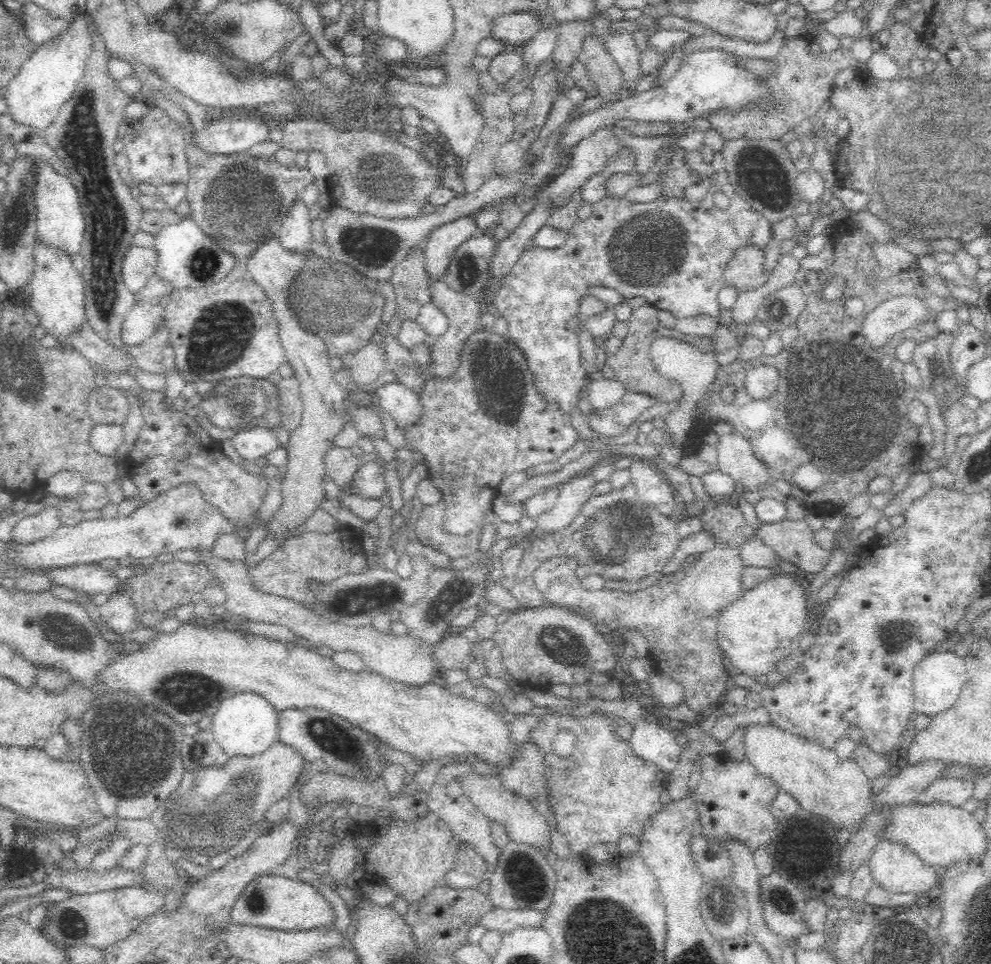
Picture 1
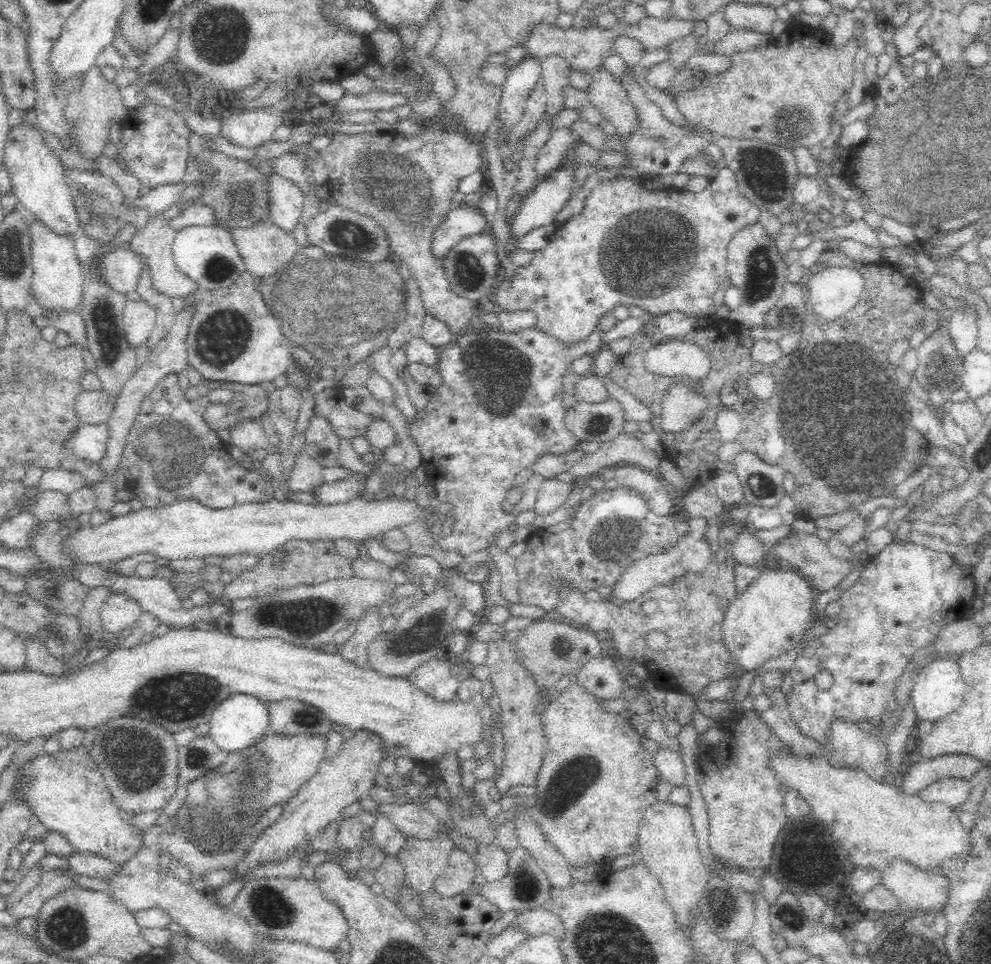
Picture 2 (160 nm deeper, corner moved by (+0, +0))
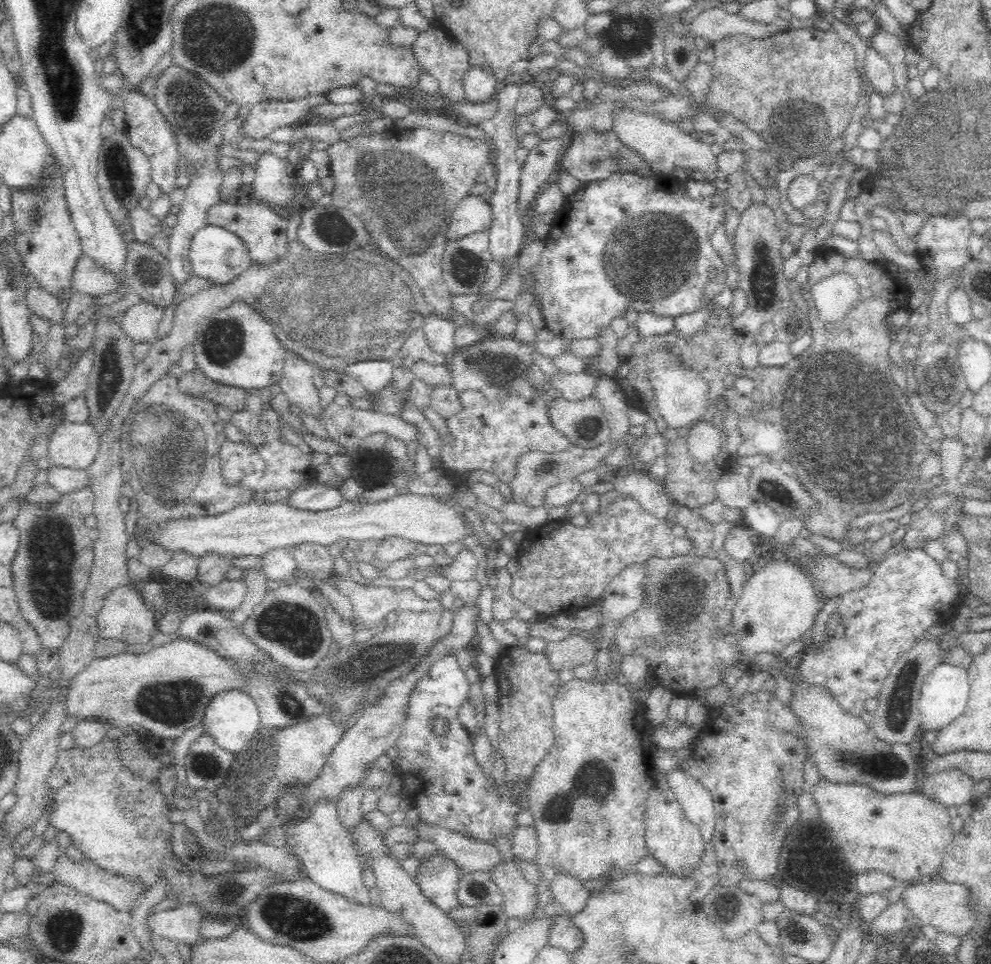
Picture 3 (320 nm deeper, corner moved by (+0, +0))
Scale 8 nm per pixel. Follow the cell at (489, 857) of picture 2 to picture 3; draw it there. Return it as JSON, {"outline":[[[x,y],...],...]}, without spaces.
{"outline":[[[518,861],[496,863],[488,872],[491,881],[500,888],[504,912],[508,920],[515,918],[532,921],[531,910],[536,906],[537,894],[534,884],[528,883],[518,869]]]}

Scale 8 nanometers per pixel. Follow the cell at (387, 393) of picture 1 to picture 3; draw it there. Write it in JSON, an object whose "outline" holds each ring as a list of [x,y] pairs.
{"outline":[[[363,360],[350,364],[341,372],[350,374],[365,389],[368,395],[380,394],[388,384],[391,384],[393,366],[388,360]]]}

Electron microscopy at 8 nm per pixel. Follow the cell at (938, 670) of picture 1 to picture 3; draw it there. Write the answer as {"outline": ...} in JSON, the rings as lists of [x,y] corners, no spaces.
{"outline":[[[945,663],[925,676],[918,700],[924,730],[939,731],[962,714],[970,692],[966,676],[966,669]]]}

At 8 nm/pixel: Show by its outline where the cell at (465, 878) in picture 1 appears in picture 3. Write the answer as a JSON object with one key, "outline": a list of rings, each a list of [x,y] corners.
{"outline":[[[438,853],[426,862],[423,862],[419,868],[413,872],[413,875],[418,881],[418,885],[420,885],[422,893],[447,914],[451,908],[459,905],[457,890],[463,873],[456,861],[450,859],[445,853]]]}

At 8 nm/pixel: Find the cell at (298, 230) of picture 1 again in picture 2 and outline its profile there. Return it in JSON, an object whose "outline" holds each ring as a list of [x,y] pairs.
{"outline":[[[271,175],[270,182],[270,219],[284,232],[293,234],[298,222],[302,220],[304,192],[292,180]]]}

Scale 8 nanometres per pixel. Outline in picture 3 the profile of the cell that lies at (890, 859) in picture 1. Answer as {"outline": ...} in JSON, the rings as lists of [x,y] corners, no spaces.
{"outline":[[[931,879],[908,880],[902,882],[904,892],[901,900],[913,912],[916,921],[924,925],[931,925],[937,932],[952,933],[961,938],[973,925],[973,912],[969,906],[968,889],[963,884],[950,881],[932,882]]]}

